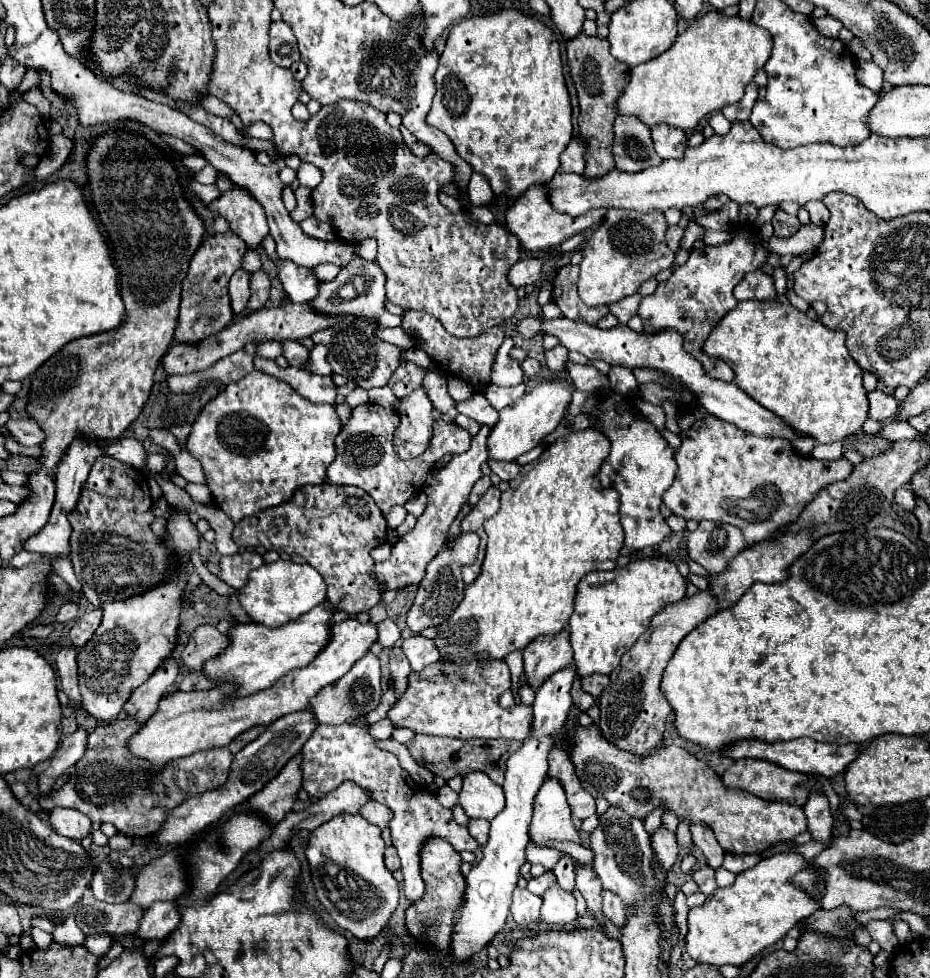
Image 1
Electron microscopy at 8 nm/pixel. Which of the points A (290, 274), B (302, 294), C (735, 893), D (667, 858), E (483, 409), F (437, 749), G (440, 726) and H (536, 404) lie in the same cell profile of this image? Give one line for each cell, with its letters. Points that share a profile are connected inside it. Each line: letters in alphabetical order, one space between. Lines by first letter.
A B
C
D
E
F
G
H

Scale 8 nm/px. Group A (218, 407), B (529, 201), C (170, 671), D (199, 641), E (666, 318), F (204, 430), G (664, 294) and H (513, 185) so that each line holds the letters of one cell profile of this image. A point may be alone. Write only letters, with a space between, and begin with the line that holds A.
A F
B
C
D
E G
H

